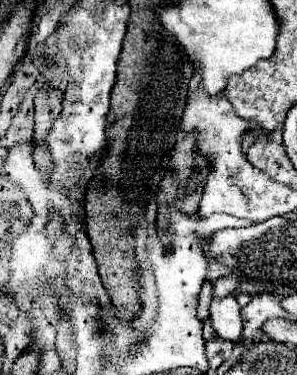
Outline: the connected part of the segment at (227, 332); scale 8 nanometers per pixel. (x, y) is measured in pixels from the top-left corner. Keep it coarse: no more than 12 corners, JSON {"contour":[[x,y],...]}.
{"contour":[[233,296],[213,298],[211,324],[235,344],[243,332],[241,308]]}

